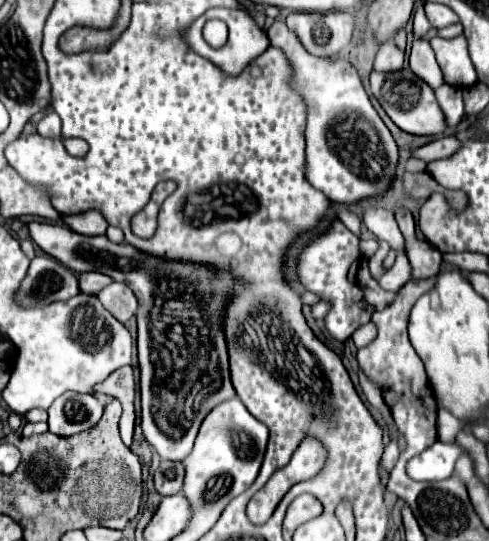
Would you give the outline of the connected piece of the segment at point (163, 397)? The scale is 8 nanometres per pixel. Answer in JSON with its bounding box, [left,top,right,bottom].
[28,223,234,461]

